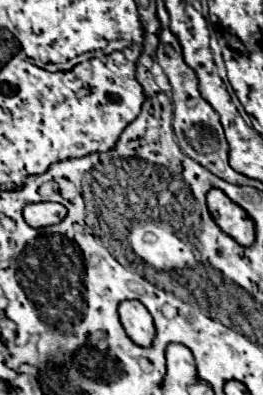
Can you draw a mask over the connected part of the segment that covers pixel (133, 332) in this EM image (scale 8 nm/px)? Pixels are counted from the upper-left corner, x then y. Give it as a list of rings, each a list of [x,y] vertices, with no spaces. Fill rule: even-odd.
[[[123,301],[119,305],[119,317],[121,317],[121,323],[123,323],[127,335],[137,345],[143,345],[143,347],[151,345],[151,341],[155,337],[153,317],[141,301]]]

